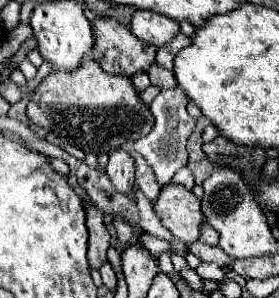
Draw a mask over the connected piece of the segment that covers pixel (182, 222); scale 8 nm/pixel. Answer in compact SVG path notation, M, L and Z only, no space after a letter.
M166 184L158 196L158 202L154 204L154 210L174 238L182 240L184 244L192 244L200 238L204 214L200 200L190 190L176 184Z

